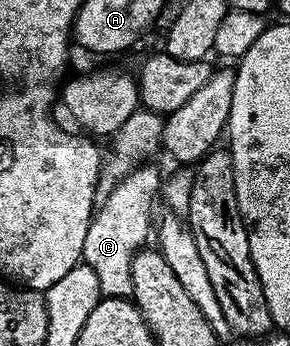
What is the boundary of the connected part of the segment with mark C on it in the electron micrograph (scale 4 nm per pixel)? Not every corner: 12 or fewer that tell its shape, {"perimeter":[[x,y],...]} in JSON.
{"perimeter":[[153,162],[93,215],[82,261],[102,297],[130,297],[131,262],[153,230]]}

